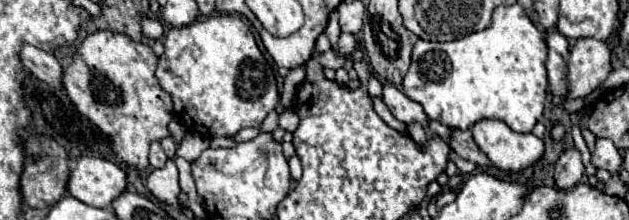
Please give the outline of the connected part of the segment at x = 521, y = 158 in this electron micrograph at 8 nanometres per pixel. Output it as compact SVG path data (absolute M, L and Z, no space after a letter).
M480 120L472 128L478 148L490 162L502 170L520 172L544 154L544 140L530 134L518 134L500 120Z

